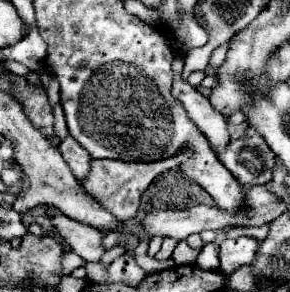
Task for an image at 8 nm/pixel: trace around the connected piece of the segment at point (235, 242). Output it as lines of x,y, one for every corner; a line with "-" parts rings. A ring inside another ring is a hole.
239,237
239,239
225,239
219,247
221,271
229,275
239,265
249,265
255,259
259,241
253,237

